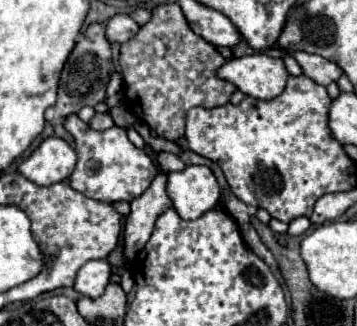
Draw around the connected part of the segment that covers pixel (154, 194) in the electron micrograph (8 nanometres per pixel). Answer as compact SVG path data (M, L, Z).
M158 174L150 188L138 196L132 204L132 210L124 224L124 256L126 266L138 256L138 252L146 246L150 232L154 230L156 218L172 208L172 200L166 194L166 174Z

